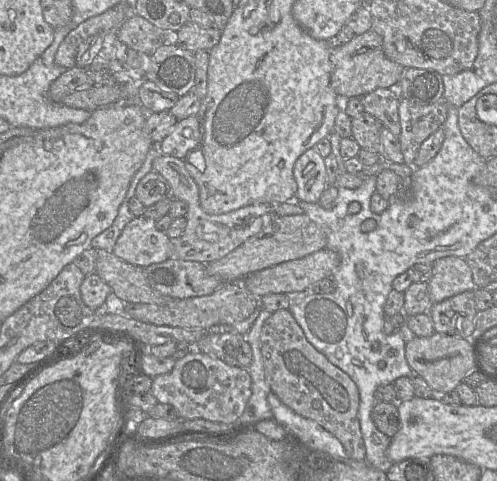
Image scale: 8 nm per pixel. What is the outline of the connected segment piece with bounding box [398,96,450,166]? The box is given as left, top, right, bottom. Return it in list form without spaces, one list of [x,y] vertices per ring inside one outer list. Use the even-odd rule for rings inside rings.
[[[399,96],[398,112],[401,125],[399,143],[405,164],[414,166],[423,141],[443,127],[449,106],[445,98],[433,104],[419,105]]]

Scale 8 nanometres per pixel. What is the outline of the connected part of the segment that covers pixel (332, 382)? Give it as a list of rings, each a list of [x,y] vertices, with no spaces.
[[[280,309],[271,313],[264,322],[260,336],[260,349],[266,381],[280,401],[298,415],[317,422],[334,435],[342,443],[347,458],[357,462],[366,461],[365,445],[358,419],[360,397],[357,385],[344,371],[333,365],[309,343],[289,309]]]

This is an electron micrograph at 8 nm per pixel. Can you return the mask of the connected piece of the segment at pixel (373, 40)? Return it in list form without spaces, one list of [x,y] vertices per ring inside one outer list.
[[[370,29],[363,34],[355,35],[345,44],[330,45],[330,83],[342,102],[350,98],[362,97],[378,88],[396,88],[406,68],[390,60],[384,54],[382,44],[382,37]]]

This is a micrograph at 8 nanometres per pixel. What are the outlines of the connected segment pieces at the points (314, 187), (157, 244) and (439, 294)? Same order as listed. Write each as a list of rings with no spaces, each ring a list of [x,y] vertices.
[[[316,145],[299,156],[293,167],[293,174],[298,199],[318,203],[327,187],[327,172],[324,158],[317,151]]]
[[[134,217],[122,230],[113,253],[120,259],[145,268],[171,259],[174,245],[167,233],[157,230],[155,220]]]
[[[457,256],[436,260],[433,263],[432,277],[427,284],[431,305],[477,289],[466,259]]]

